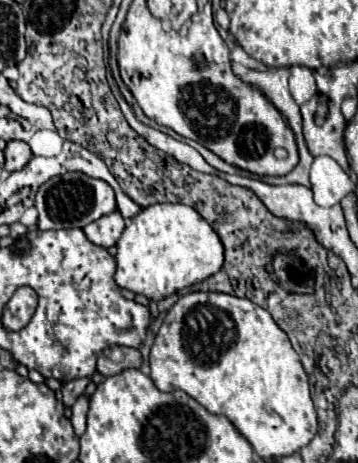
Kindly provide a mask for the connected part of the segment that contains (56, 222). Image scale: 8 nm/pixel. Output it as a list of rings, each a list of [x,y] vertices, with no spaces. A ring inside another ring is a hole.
[[[66,172],[62,176],[50,178],[40,186],[36,194],[36,210],[38,210],[38,228],[40,230],[60,230],[60,228],[84,228],[90,222],[110,214],[116,210],[114,190],[104,182],[90,178],[82,172]]]

